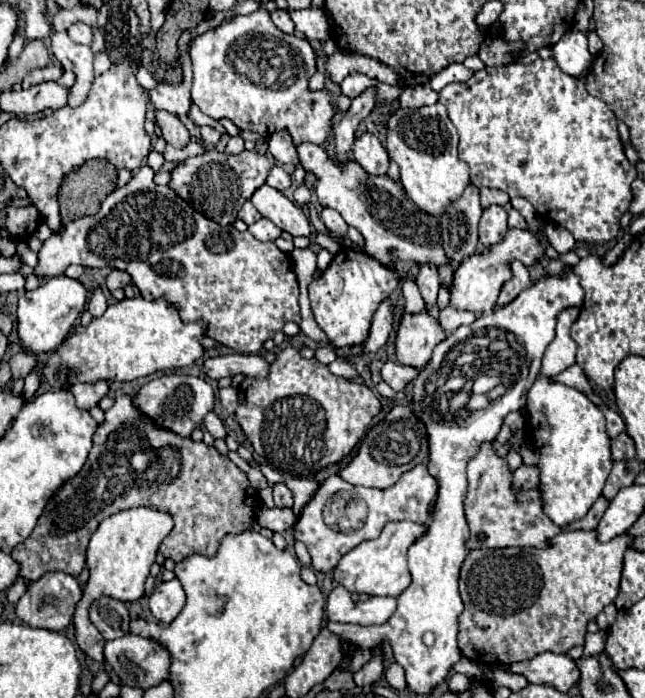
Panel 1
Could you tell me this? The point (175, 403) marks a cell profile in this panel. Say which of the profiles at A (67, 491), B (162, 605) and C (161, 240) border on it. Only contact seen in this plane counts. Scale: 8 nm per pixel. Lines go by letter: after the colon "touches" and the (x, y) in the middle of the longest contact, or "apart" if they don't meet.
A: touches (157, 423)
B: apart
C: apart

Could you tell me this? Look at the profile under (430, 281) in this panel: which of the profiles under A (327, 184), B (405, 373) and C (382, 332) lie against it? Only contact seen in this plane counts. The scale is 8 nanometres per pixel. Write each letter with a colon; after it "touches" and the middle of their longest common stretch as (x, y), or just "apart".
A: touches (429, 263)
B: apart
C: apart

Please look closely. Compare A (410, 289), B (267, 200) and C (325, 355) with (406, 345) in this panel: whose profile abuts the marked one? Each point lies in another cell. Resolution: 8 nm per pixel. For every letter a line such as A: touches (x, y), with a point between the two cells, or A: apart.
A: touches (414, 313)
B: apart
C: apart

